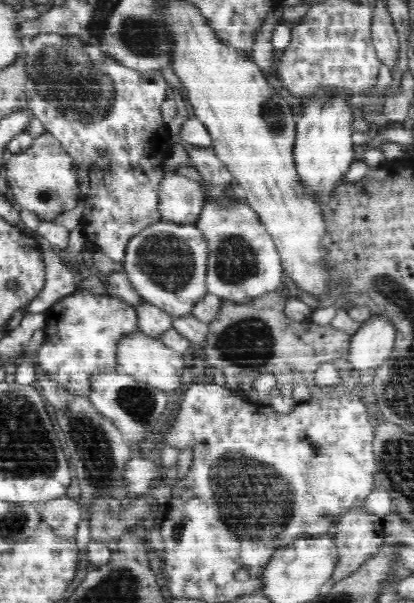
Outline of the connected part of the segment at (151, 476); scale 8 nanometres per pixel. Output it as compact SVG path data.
M143 457L132 458L124 467L124 483L126 483L129 500L146 496L154 480L157 479L156 474L161 470L161 466L158 466L154 460Z

